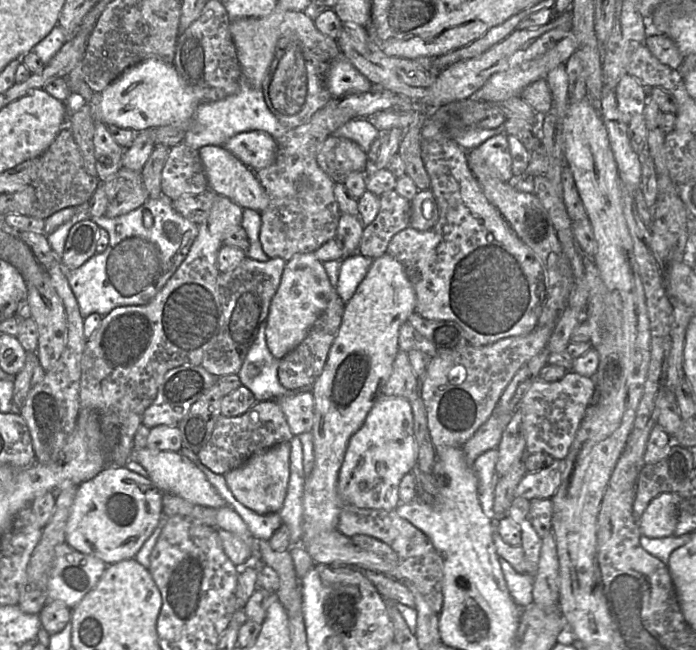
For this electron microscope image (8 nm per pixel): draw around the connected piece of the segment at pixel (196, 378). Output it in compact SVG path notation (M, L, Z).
M182 365L169 370L163 377L153 403L144 411L142 425L153 428L159 425L174 426L186 416L190 407L217 380L202 365Z

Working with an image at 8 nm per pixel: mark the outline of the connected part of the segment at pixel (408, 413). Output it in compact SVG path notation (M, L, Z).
M381 396L367 415L362 427L348 442L345 457L339 471L337 491L345 505L358 508L394 510L400 504L399 485L402 478L417 465L417 443L414 436L413 410L404 397Z

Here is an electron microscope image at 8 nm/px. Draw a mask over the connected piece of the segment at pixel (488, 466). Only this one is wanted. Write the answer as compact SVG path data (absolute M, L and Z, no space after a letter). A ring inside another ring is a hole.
M491 449L478 456L472 463L479 480L480 502L483 509L486 506L492 509L494 489L499 478L495 469L498 456L498 450Z

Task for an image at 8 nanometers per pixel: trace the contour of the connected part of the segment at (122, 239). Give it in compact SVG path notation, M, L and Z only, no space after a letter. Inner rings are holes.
M163 194L157 198L148 198L139 208L127 214L114 218L103 215L91 217L91 220L109 233L109 244L102 253L95 253L78 269L66 271L84 319L92 313L104 317L120 306L150 303L186 258L199 233L199 224L179 214L173 207L173 200Z

